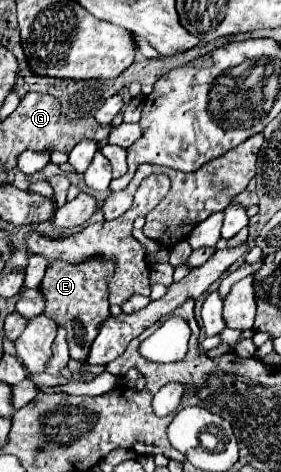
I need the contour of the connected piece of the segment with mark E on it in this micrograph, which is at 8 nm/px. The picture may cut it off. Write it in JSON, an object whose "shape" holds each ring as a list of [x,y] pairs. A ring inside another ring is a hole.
{"shape":[[[93,256],[79,264],[51,262],[47,266],[45,278],[41,282],[41,292],[45,296],[45,316],[53,318],[67,332],[69,354],[73,360],[85,360],[95,340],[103,320],[109,318],[109,280],[117,270],[117,262],[105,260],[103,256]]]}

